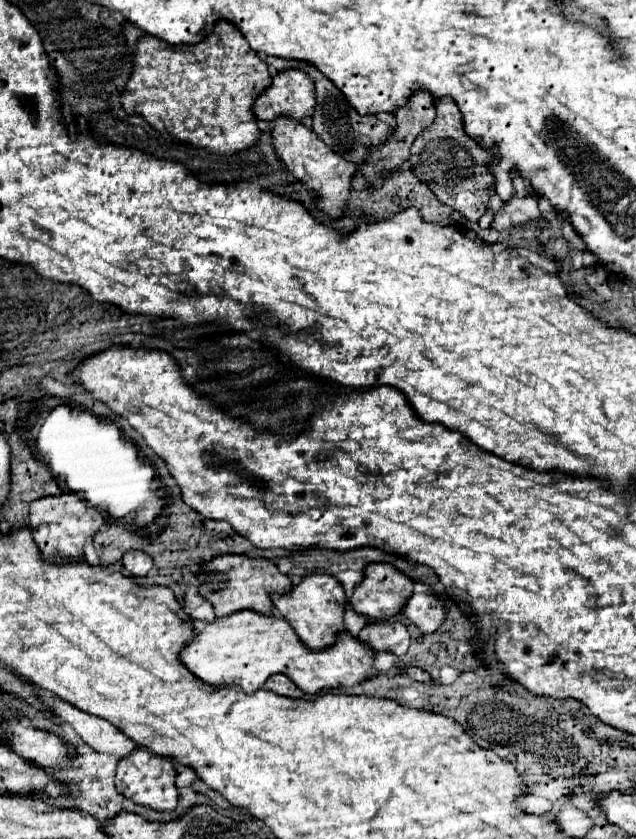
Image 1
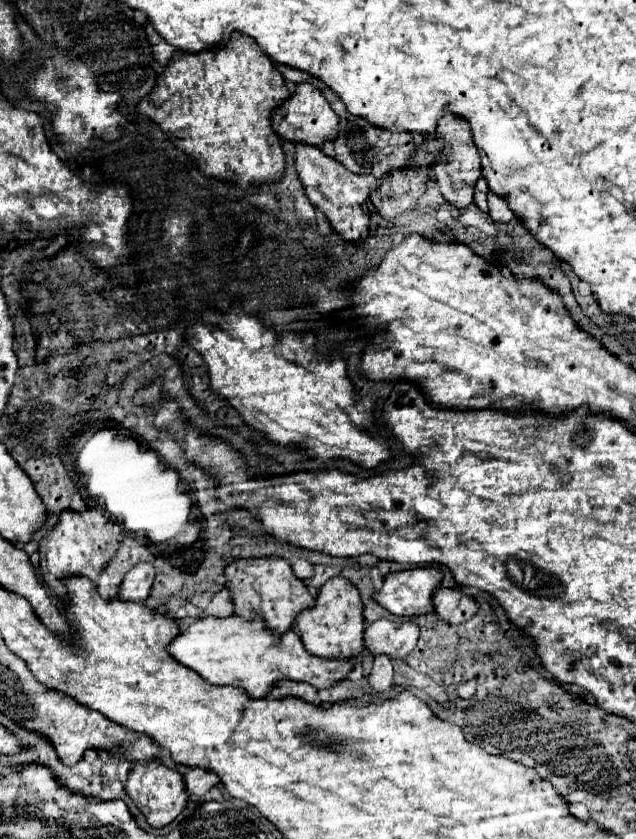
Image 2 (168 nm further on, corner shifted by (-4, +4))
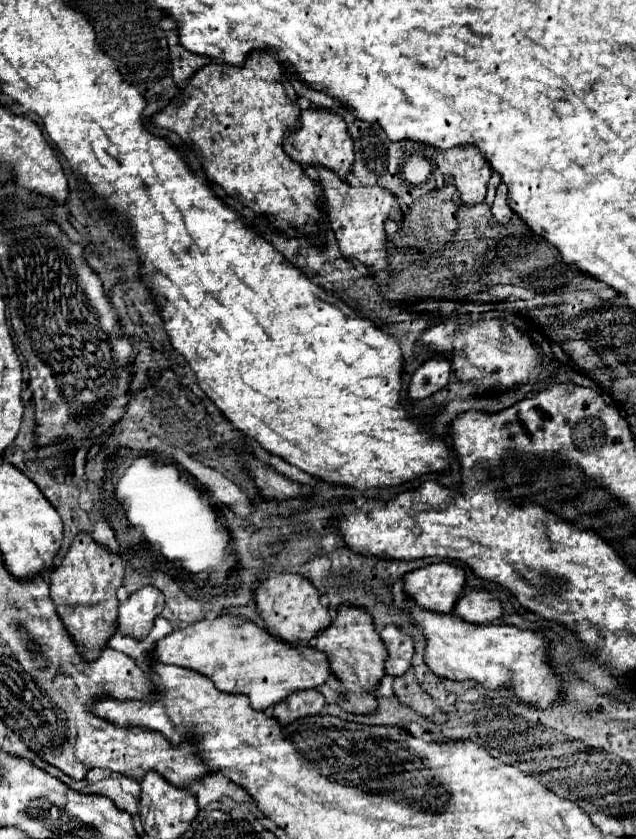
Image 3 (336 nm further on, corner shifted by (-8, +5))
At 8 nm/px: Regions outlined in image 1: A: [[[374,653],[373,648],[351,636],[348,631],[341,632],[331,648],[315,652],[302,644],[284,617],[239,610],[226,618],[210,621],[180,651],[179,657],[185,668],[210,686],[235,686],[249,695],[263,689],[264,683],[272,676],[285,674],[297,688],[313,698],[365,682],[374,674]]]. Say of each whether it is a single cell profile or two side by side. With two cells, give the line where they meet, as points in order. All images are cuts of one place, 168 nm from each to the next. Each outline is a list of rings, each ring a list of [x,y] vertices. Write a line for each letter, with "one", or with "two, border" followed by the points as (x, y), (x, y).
A: one

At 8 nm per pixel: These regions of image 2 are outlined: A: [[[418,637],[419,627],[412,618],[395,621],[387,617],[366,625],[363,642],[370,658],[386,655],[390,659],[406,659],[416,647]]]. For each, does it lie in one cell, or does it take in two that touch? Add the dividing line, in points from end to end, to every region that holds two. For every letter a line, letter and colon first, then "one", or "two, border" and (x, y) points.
A: one

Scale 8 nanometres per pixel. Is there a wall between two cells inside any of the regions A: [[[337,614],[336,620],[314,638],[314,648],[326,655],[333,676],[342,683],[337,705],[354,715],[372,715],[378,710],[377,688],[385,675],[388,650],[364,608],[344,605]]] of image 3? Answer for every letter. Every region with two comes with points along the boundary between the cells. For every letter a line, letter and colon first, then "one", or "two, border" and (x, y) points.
A: one

